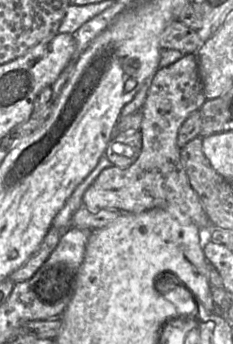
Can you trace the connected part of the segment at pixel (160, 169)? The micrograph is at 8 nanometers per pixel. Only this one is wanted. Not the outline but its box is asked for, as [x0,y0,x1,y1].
[82,54,213,230]

